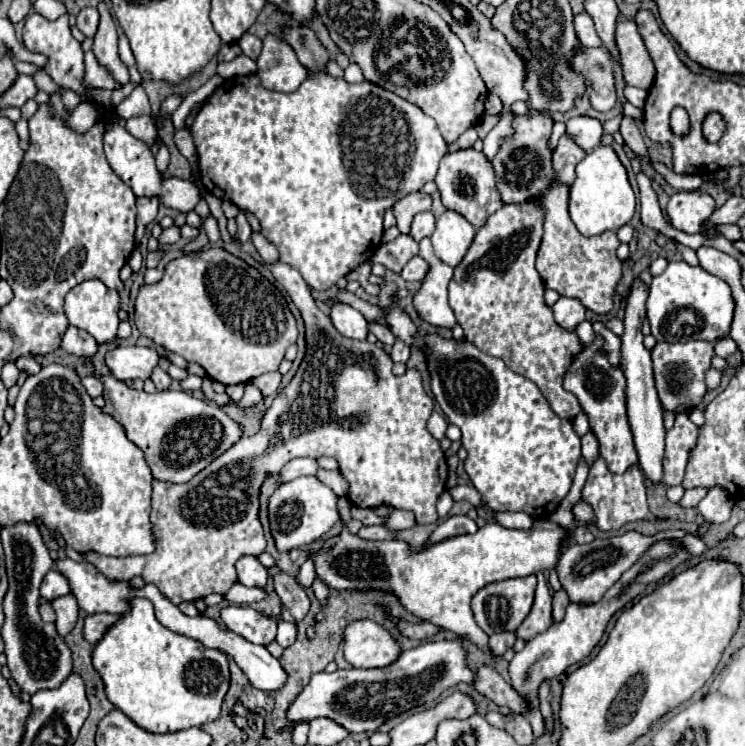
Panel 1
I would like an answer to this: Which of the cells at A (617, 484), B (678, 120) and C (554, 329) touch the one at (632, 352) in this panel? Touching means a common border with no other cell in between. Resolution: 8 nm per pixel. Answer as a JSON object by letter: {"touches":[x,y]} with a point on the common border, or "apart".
{"A":{"touches":[641,473]},"B":"apart","C":"apart"}

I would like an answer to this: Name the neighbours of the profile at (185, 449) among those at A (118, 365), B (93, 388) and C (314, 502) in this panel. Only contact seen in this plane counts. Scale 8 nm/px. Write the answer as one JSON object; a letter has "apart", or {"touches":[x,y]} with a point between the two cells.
{"A":{"touches":[117,378]},"B":{"touches":[100,381]},"C":"apart"}

